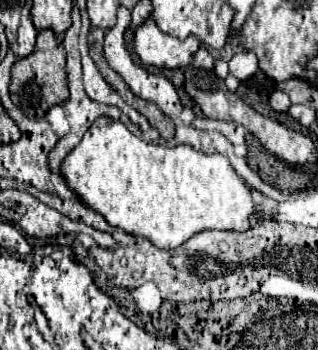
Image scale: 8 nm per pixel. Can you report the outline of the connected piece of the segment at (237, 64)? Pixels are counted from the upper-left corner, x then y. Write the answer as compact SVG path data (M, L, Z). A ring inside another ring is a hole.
M239 51L231 57L229 61L229 73L233 77L237 77L239 81L255 75L255 71L259 69L257 65L257 55L253 51Z

